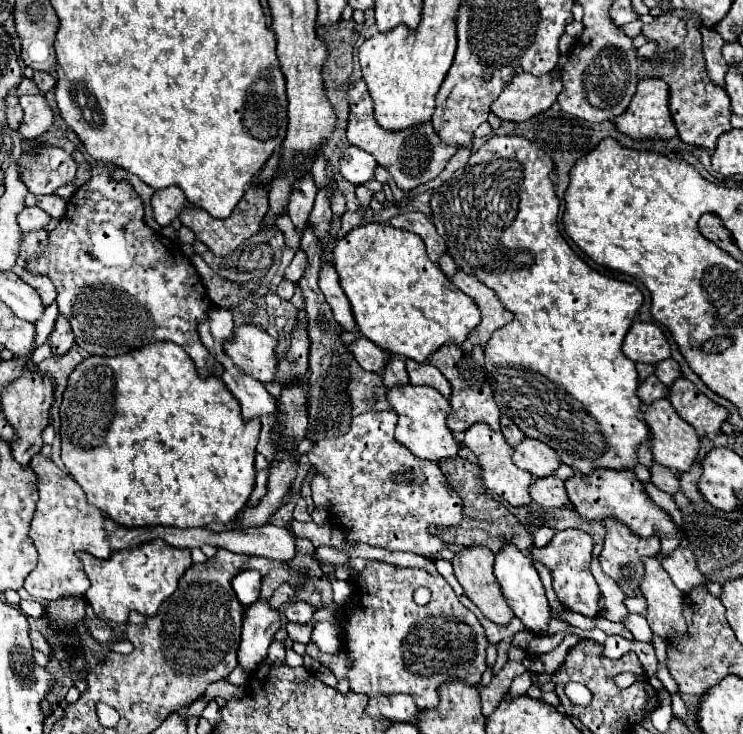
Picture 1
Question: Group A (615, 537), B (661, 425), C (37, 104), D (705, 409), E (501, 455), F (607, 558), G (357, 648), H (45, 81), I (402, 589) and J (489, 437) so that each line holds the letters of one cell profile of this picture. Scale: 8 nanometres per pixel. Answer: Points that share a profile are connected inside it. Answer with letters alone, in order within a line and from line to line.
A F
B
C
D
E J
G I
H

